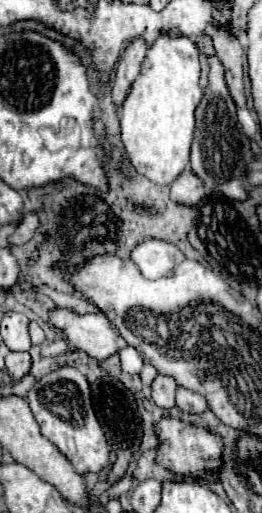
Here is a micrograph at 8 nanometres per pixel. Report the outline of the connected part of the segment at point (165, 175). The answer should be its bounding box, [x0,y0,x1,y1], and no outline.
[121,33,201,185]

